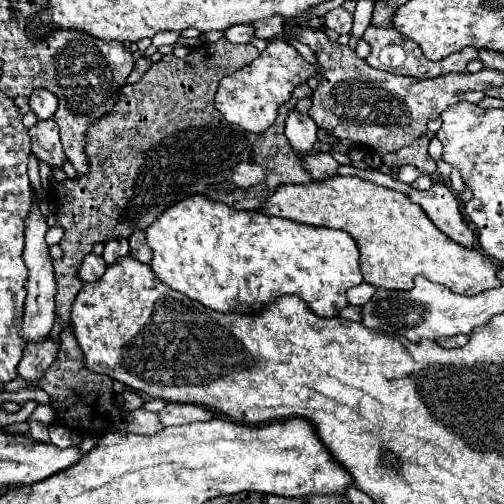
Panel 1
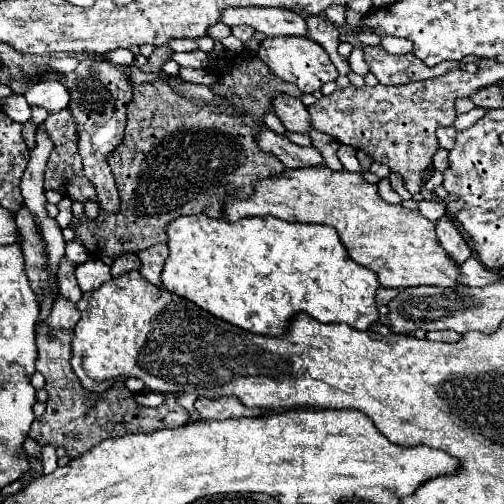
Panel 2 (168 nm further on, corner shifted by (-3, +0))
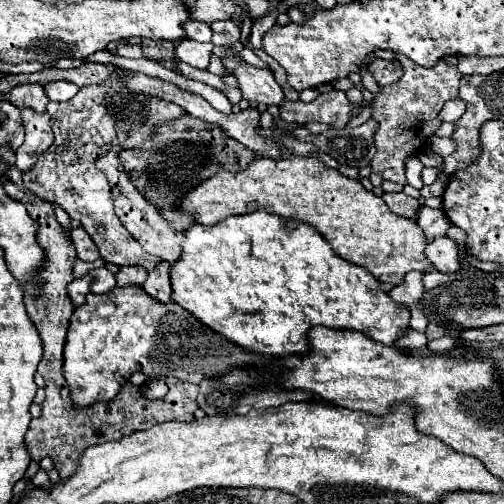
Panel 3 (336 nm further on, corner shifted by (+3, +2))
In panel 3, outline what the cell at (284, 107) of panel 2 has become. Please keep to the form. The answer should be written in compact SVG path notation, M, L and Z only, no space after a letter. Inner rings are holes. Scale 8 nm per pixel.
M238 41L230 47L228 55L222 59L224 67L234 73L238 79L238 87L246 101L262 101L266 105L280 105L284 101L282 87L274 81L274 75L270 69L258 69L240 59L240 51L244 45Z

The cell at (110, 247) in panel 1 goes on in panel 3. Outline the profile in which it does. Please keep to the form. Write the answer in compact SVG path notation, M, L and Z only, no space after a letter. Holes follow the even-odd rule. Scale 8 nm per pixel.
M120 267L120 271L116 273L118 287L126 287L126 285L142 287L146 277L148 277L148 271L144 267Z

